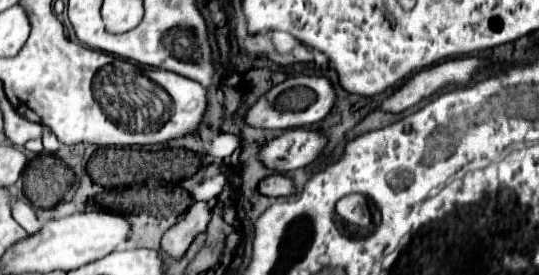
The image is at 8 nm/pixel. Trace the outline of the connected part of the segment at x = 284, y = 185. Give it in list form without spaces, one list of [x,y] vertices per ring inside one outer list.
[[[274,173],[274,175],[266,177],[258,185],[258,189],[266,197],[290,197],[290,195],[294,195],[294,181],[290,177],[286,177],[286,175]]]

